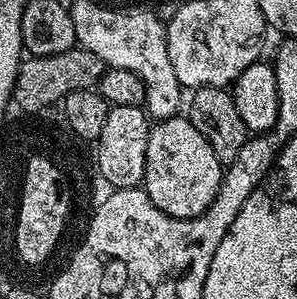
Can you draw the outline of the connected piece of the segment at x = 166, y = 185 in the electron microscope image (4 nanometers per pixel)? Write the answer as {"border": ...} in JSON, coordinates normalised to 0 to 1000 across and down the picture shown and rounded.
{"border":[[[586,391],[519,408],[502,428],[495,458],[495,552],[481,635],[502,649],[502,669],[552,719],[593,732],[670,726],[724,672],[724,645],[737,645],[751,548],[724,525],[724,498],[697,485],[697,458],[657,431],[657,418],[630,391]]]}

